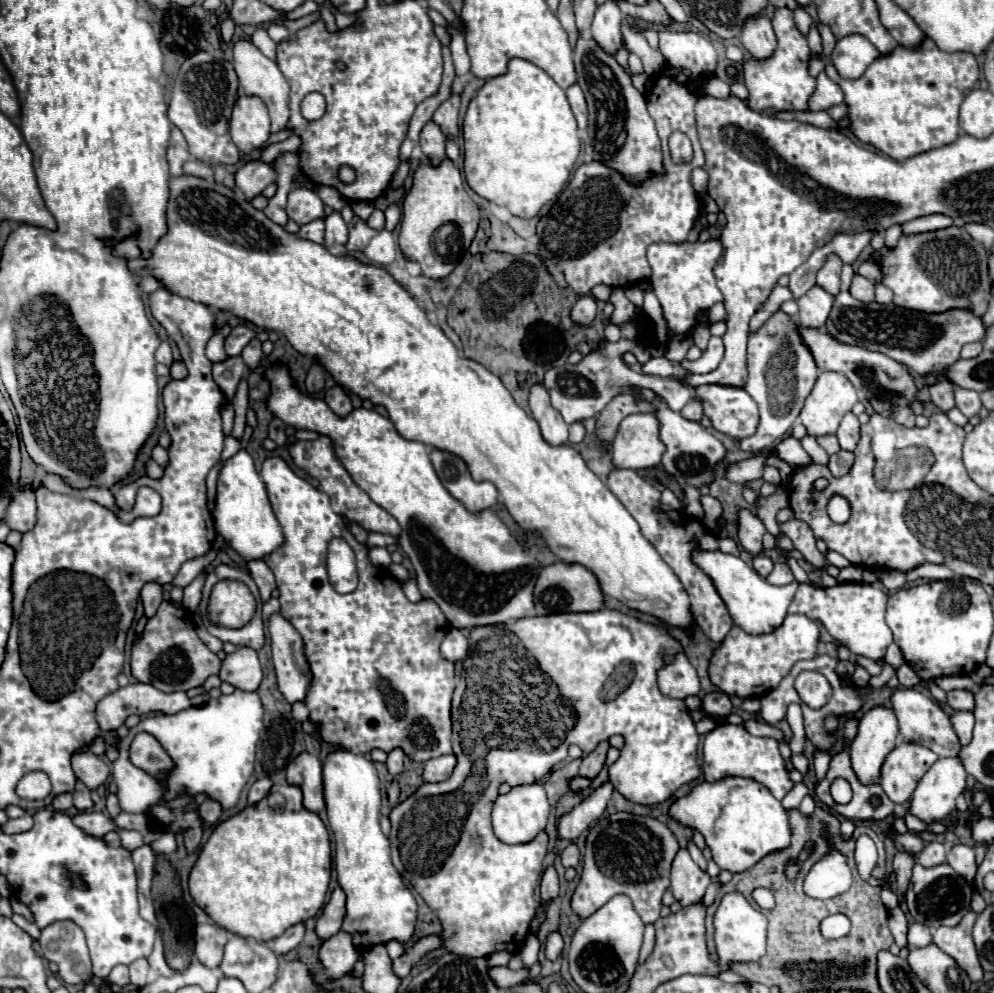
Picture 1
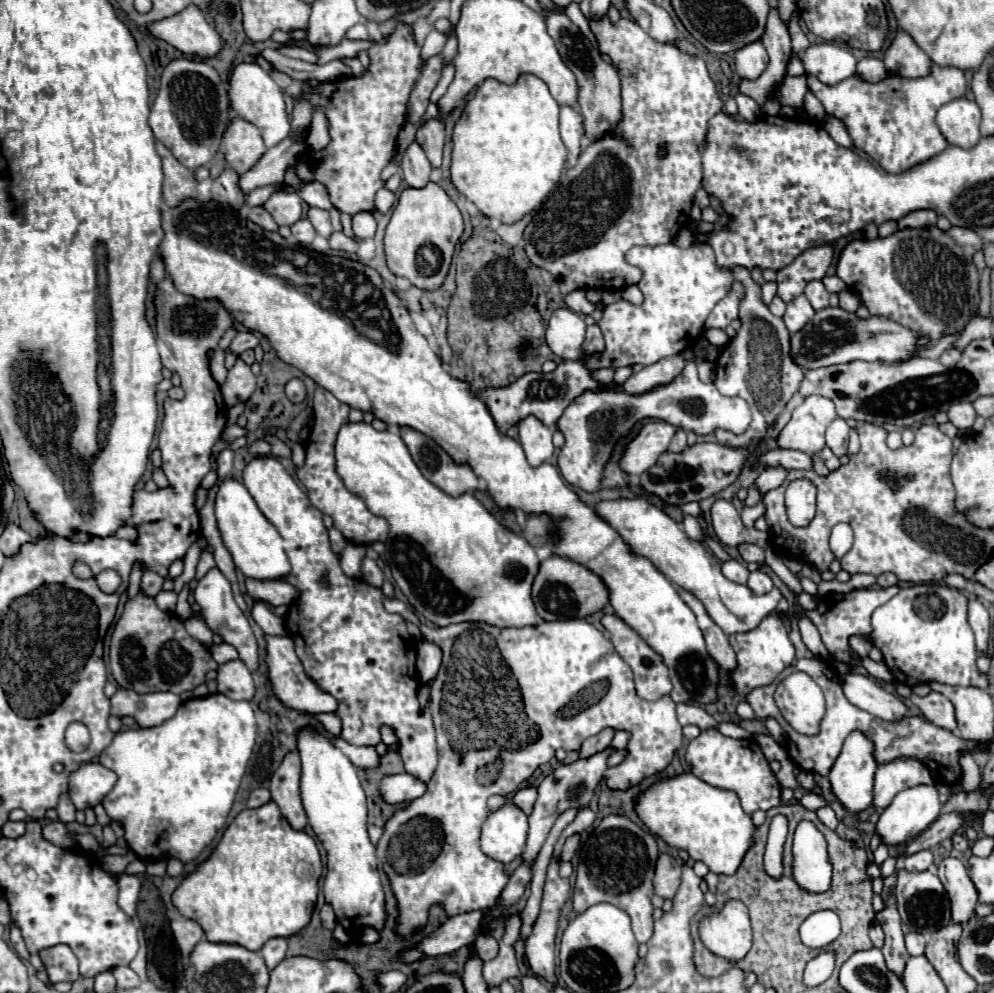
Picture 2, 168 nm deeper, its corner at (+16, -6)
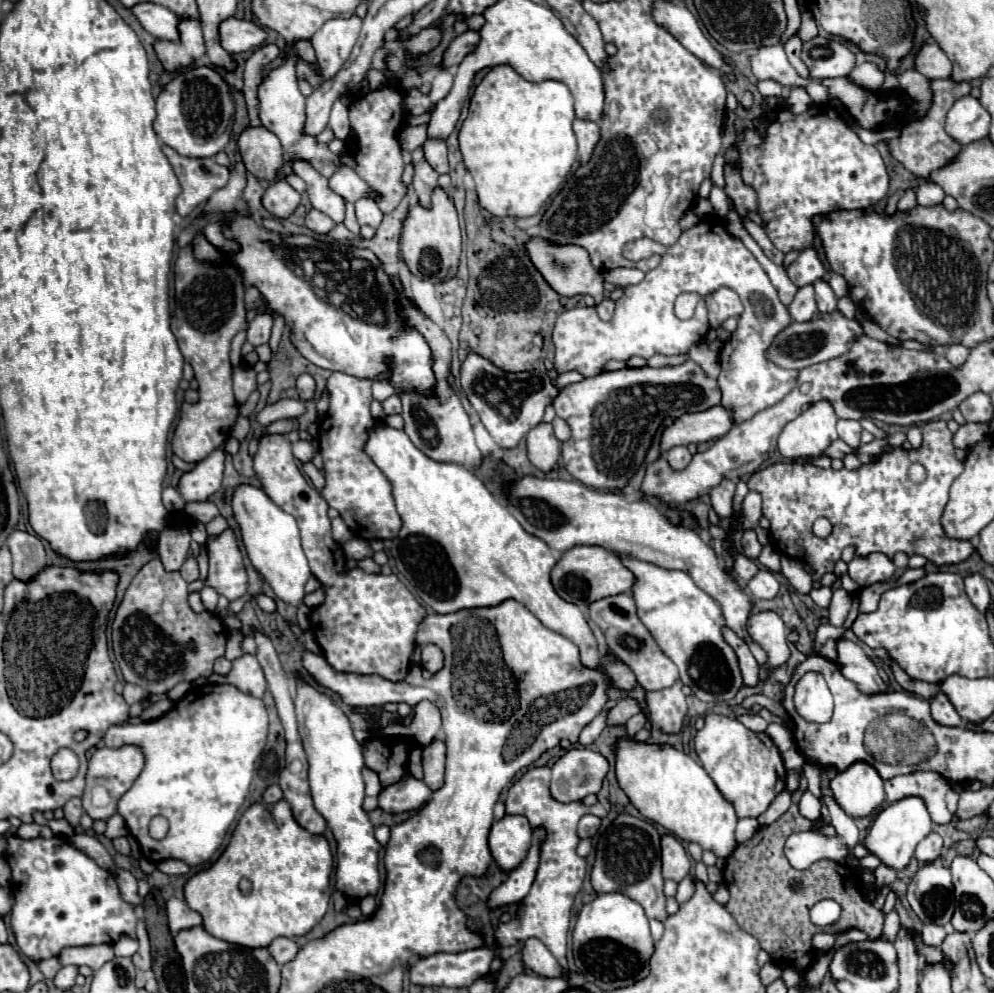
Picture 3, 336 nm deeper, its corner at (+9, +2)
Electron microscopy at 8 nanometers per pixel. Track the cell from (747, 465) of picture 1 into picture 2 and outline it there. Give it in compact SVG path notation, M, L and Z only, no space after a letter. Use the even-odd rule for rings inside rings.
M772 450L772 452L766 452L762 458L760 458L762 464L768 464L768 466L784 466L786 470L812 470L812 456L810 454L804 454L804 452L798 452L798 450Z

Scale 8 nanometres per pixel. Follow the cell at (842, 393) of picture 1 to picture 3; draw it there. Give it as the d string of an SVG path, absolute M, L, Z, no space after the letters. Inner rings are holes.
M829 400L811 404L795 420L787 422L779 436L779 452L785 458L821 456L823 450L837 438L837 414Z

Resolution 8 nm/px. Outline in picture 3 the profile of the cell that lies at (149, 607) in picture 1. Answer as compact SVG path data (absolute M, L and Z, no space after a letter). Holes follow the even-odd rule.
M165 528L157 542L157 558L163 562L167 572L177 572L189 556L189 528Z

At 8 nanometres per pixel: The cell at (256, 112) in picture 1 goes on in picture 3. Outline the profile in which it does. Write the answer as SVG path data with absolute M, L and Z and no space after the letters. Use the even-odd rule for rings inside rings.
M247 126L237 138L245 170L259 180L273 180L283 164L283 146L265 126Z

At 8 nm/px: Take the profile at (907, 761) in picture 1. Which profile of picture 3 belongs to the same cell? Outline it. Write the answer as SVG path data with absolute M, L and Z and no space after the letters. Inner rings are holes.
M917 770L885 780L885 794L889 802L897 802L905 796L919 796L925 800L927 810L931 812L931 820L935 824L945 824L953 818L953 814L945 808L947 790L949 782L931 770Z

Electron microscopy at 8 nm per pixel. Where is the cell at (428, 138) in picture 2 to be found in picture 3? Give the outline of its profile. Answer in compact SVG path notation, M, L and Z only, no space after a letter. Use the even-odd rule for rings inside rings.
M429 138L429 140L425 140L423 150L425 150L427 162L439 174L449 172L449 164L447 164L447 144L445 144L445 140L441 140L441 138Z

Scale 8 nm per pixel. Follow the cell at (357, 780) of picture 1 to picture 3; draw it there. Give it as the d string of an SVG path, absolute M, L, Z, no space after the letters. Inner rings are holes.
M297 680L295 710L299 722L299 734L303 748L309 760L309 786L315 810L327 820L335 840L337 840L337 870L335 886L351 902L357 902L365 896L375 896L381 878L379 878L379 848L381 844L373 836L375 828L369 820L369 812L363 810L365 800L365 782L361 778L363 768L363 750L357 744L347 716L341 708L325 694L317 692L313 686Z

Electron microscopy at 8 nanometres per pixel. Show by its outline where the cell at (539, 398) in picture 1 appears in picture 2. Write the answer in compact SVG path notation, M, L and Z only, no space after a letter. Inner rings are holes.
M528 416L518 424L520 428L520 444L526 452L528 464L530 466L540 466L548 462L554 454L554 444L552 444L552 430L546 428L540 420L534 416Z

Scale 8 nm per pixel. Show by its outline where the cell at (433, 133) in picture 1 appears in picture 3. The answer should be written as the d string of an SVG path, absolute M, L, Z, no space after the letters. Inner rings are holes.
M417 148L411 152L413 156L413 168L415 168L415 174L413 174L413 188L419 196L419 202L429 208L431 206L431 190L437 186L437 172L431 168L431 164L425 160L425 154L423 154L423 148Z

